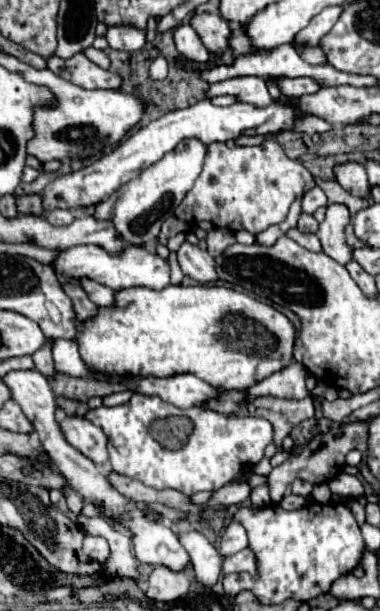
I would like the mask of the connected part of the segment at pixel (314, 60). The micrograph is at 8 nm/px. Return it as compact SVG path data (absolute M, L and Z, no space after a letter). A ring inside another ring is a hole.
M295 45L297 51L301 53L301 57L311 63L311 65L327 65L327 57L323 51L319 51L319 47L307 47L307 45Z

